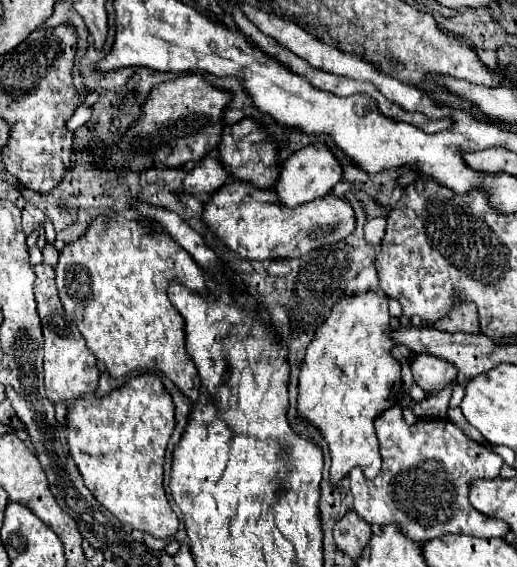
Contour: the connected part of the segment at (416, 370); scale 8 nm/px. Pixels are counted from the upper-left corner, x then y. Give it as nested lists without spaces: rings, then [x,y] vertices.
[[[418,354],[412,360],[412,374],[416,378],[416,384],[426,394],[440,392],[440,388],[450,386],[458,378],[458,370],[454,368],[454,364],[430,354]]]

